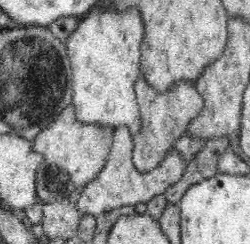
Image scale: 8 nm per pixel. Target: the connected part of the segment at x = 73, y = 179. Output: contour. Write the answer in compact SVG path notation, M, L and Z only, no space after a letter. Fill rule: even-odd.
M73 104L67 106L53 122L49 123L33 140L33 146L43 155L43 166L37 171L37 197L41 204L57 198L74 196L91 183L107 162L114 129L79 122Z

